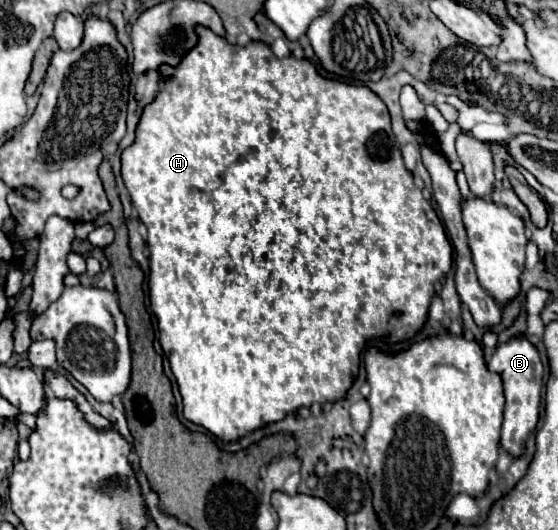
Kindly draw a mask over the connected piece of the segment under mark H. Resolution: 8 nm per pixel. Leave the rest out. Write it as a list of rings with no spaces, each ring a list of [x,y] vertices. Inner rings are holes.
[[[196,26],[196,34],[198,34],[198,44],[184,54],[184,58],[180,60],[180,66],[176,66],[176,70],[158,70],[158,94],[154,98],[154,102],[144,106],[144,112],[140,116],[140,122],[136,126],[136,140],[122,152],[122,178],[124,184],[130,192],[132,204],[138,210],[138,218],[142,220],[142,224],[148,230],[146,242],[148,242],[148,250],[150,250],[150,278],[148,278],[148,288],[150,288],[150,310],[156,316],[158,322],[158,330],[160,330],[160,346],[164,350],[164,354],[170,360],[170,368],[172,374],[176,376],[180,394],[182,394],[182,402],[184,402],[184,418],[204,426],[208,432],[212,432],[214,436],[222,438],[222,440],[238,440],[240,436],[244,436],[250,430],[260,428],[262,424],[268,422],[276,422],[282,420],[286,414],[296,412],[300,406],[312,406],[314,402],[326,404],[326,402],[334,402],[340,400],[346,390],[352,386],[354,378],[356,378],[356,370],[360,366],[360,350],[364,348],[364,344],[374,338],[374,336],[386,336],[392,342],[400,342],[406,340],[410,336],[414,336],[428,314],[428,306],[430,300],[434,296],[434,284],[450,270],[452,266],[452,246],[448,242],[448,236],[444,232],[444,226],[440,222],[440,218],[436,216],[432,204],[422,196],[422,190],[414,184],[412,174],[406,170],[404,162],[402,162],[402,154],[400,148],[396,144],[394,134],[390,132],[390,114],[388,108],[384,106],[384,102],[380,100],[378,94],[372,94],[372,90],[368,90],[368,86],[352,86],[352,84],[344,84],[340,80],[334,78],[326,78],[322,74],[318,74],[316,66],[312,60],[308,58],[276,58],[274,52],[270,50],[270,46],[266,46],[264,42],[250,42],[246,46],[234,46],[230,44],[226,38],[214,34],[212,30],[204,28],[204,26]]]

